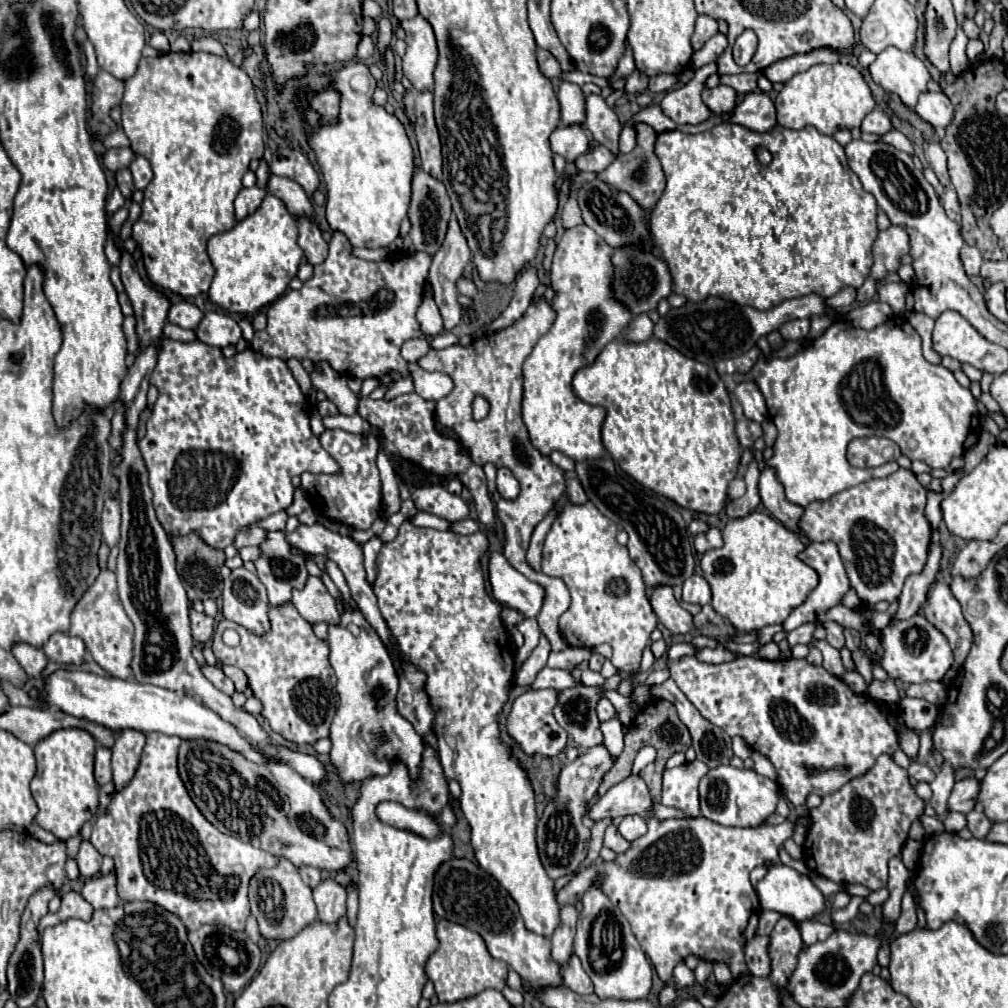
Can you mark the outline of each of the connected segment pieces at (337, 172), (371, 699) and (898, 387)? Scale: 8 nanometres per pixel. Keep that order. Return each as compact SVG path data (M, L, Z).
M348 63L342 67L334 79L332 87L340 93L340 115L338 125L318 127L316 133L308 135L308 141L316 153L318 165L326 183L326 219L332 231L344 233L352 247L388 247L400 233L400 223L408 213L410 203L410 183L414 177L414 153L404 131L404 125L390 115L384 107L372 103L372 93L376 89L376 79L370 75L364 63Z
M344 611L340 625L330 625L330 663L336 671L338 677L338 695L340 695L340 705L338 713L334 717L334 723L330 727L330 741L332 741L332 751L330 751L330 761L338 769L340 779L344 783L352 781L362 781L374 775L388 775L390 767L396 759L396 763L402 763L408 767L412 779L420 779L420 763L422 763L422 753L424 753L424 741L398 711L396 711L396 693L398 693L398 673L394 669L394 663L376 635L376 631L368 625L368 621L362 617L360 611L350 613Z
M894 317L872 331L856 329L848 321L836 321L824 331L824 335L788 359L774 357L766 363L760 357L748 375L734 375L736 383L742 379L752 379L758 383L766 399L768 415L772 421L776 419L778 439L774 443L774 457L768 461L768 465L776 469L778 481L786 489L786 499L802 507L812 501L830 499L834 493L848 487L893 473L884 471L885 464L879 472L878 467L860 469L850 465L846 459L846 445L856 437L888 437L902 449L902 455L908 459L918 459L930 467L948 469L950 461L964 455L980 433L980 413L970 389L964 389L946 367L932 365L924 359L918 333L902 317Z

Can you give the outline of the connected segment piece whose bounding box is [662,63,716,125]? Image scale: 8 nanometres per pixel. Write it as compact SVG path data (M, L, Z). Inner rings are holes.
M708 63L700 69L696 69L690 83L682 85L680 89L672 89L672 95L666 95L662 99L662 111L668 117L672 117L672 121L676 125L684 125L684 123L696 125L696 123L706 121L712 115L710 109L700 99L700 93L704 89L704 81L712 73L716 73L714 63Z

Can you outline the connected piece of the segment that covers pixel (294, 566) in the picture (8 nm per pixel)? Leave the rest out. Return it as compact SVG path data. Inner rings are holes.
M268 531L260 549L262 557L254 563L256 573L268 589L270 605L282 607L284 603L290 603L292 589L300 589L308 581L306 563L302 557L290 553L290 545L282 531Z

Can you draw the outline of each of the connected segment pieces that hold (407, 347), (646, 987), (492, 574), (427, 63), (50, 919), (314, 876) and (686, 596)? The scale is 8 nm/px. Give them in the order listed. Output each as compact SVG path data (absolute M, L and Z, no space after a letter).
M408 339L402 345L402 357L406 361L418 361L422 359L426 353L430 351L430 343L428 339Z
M596 885L590 887L582 897L578 933L574 939L574 955L582 961L582 967L592 979L596 995L600 999L646 999L652 989L652 967L640 943L636 941L630 923Z
M498 551L488 555L488 579L492 595L500 605L512 607L524 617L538 615L544 601L544 589L518 573Z
M416 15L414 19L402 21L402 27L406 31L406 43L408 43L406 55L402 59L402 71L418 93L432 91L434 87L432 73L438 61L438 49L432 25L422 15Z
M68 891L66 895L62 895L62 905L60 905L60 909L58 909L56 913L46 914L44 919L40 921L38 931L42 933L46 927L56 925L56 923L62 923L62 921L72 919L72 917L74 917L74 919L82 919L82 921L88 921L88 919L92 917L92 913L94 913L92 905L90 905L88 901L84 901L80 893Z
M302 867L302 869L300 869L300 877L302 877L302 881L304 881L310 889L316 889L318 883L322 881L320 869L314 869L314 867Z
M692 575L690 579L684 581L682 585L682 601L686 603L698 603L706 605L710 603L710 585L702 575Z

